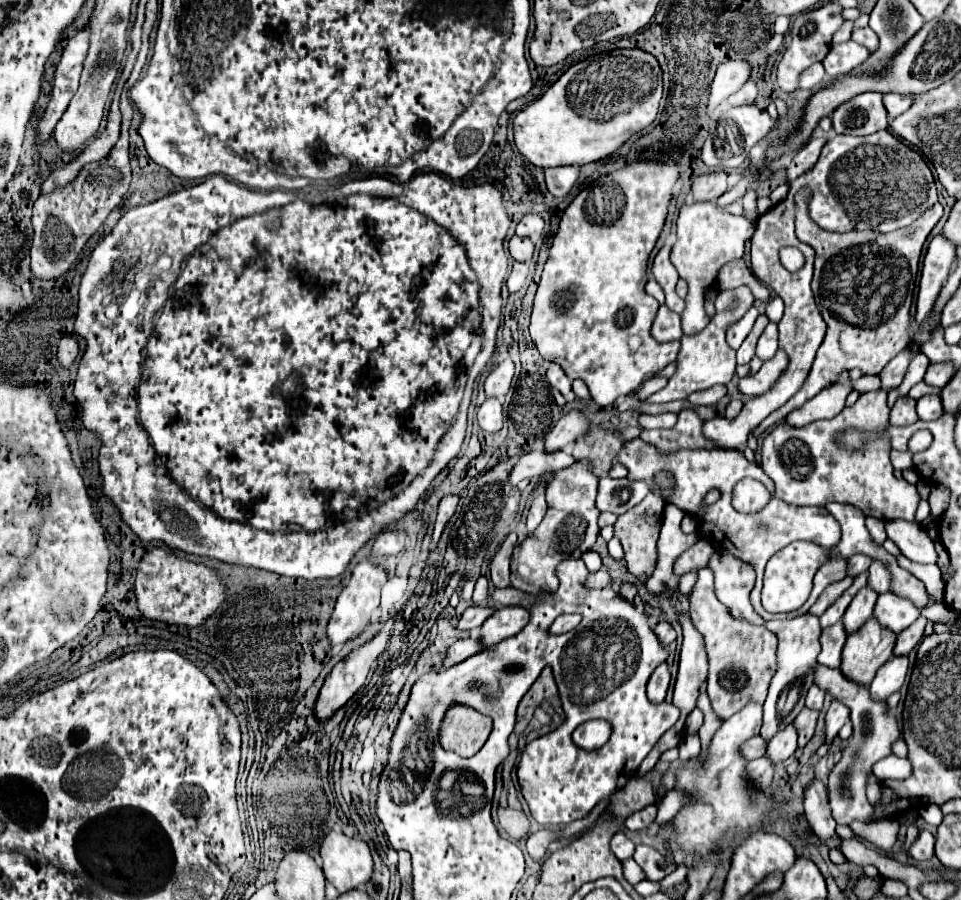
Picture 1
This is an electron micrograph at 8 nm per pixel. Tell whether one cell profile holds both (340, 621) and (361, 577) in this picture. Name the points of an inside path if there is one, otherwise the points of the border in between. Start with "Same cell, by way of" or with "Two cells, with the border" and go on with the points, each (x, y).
Same cell, by way of (354, 611)

